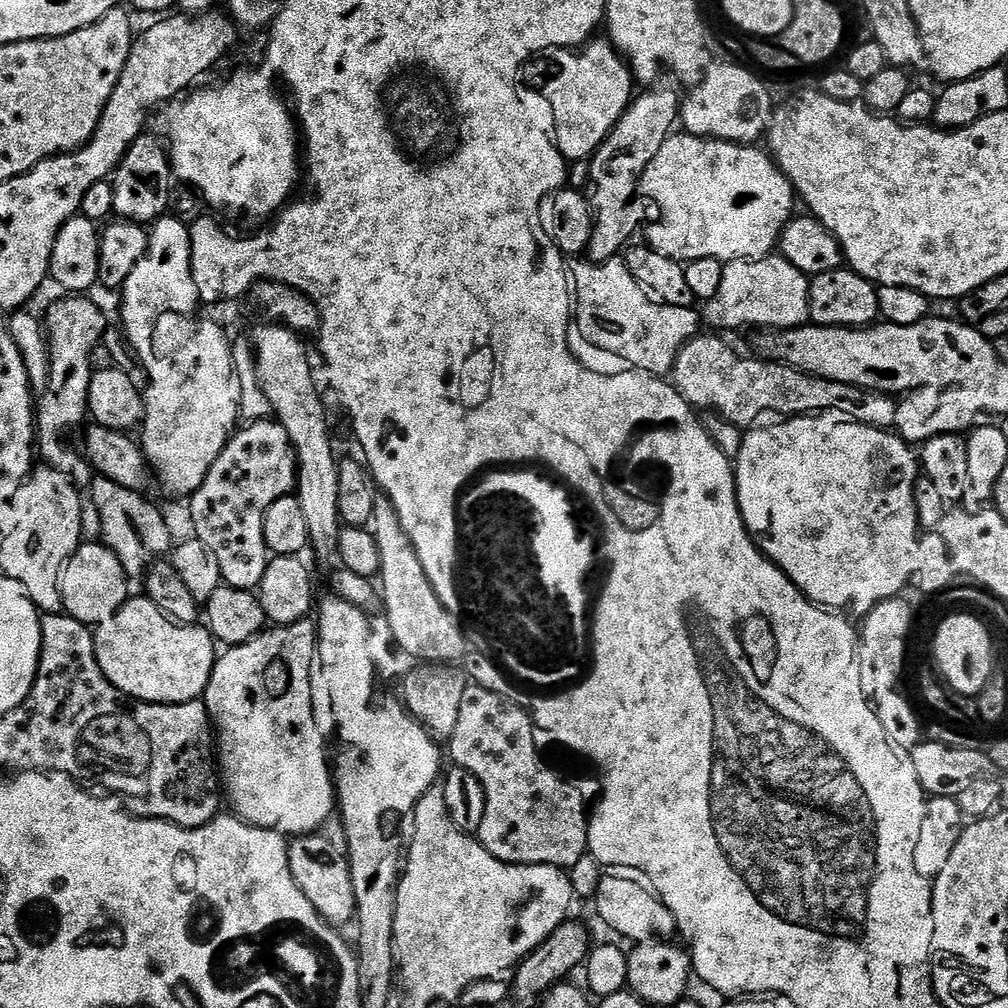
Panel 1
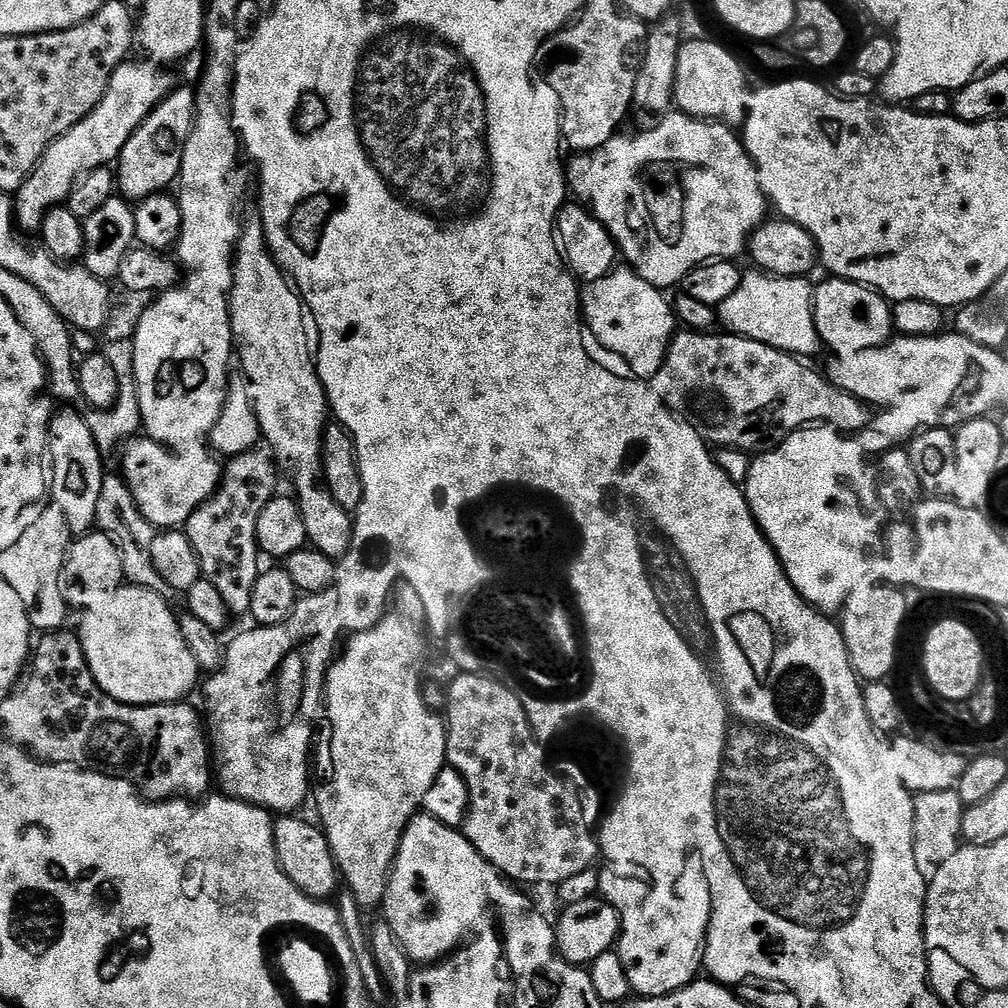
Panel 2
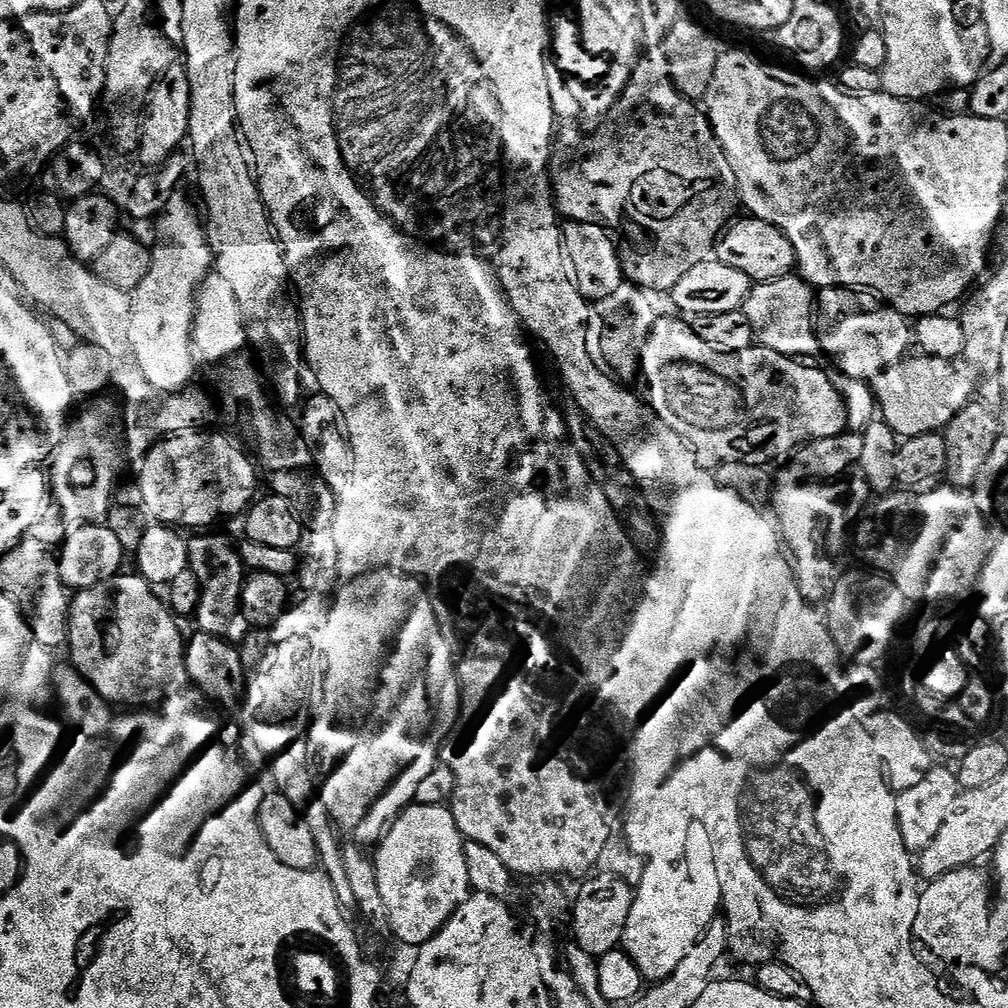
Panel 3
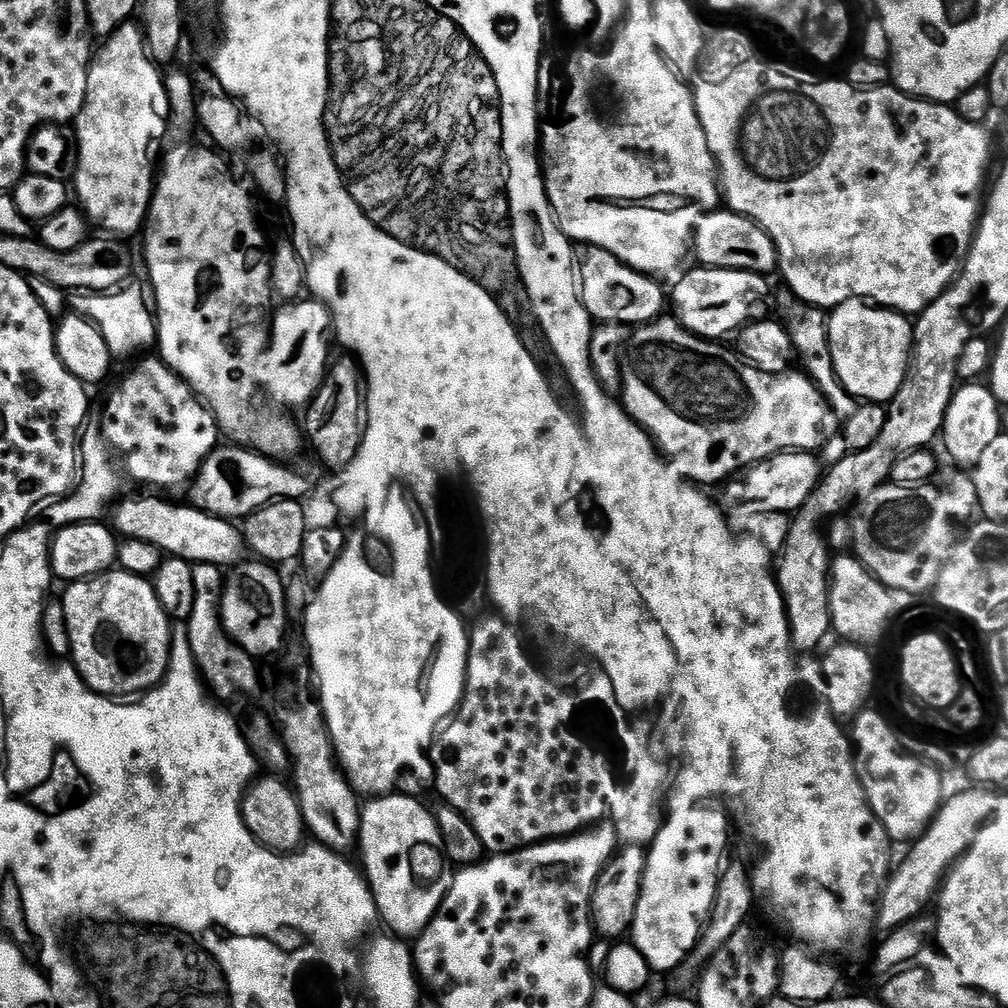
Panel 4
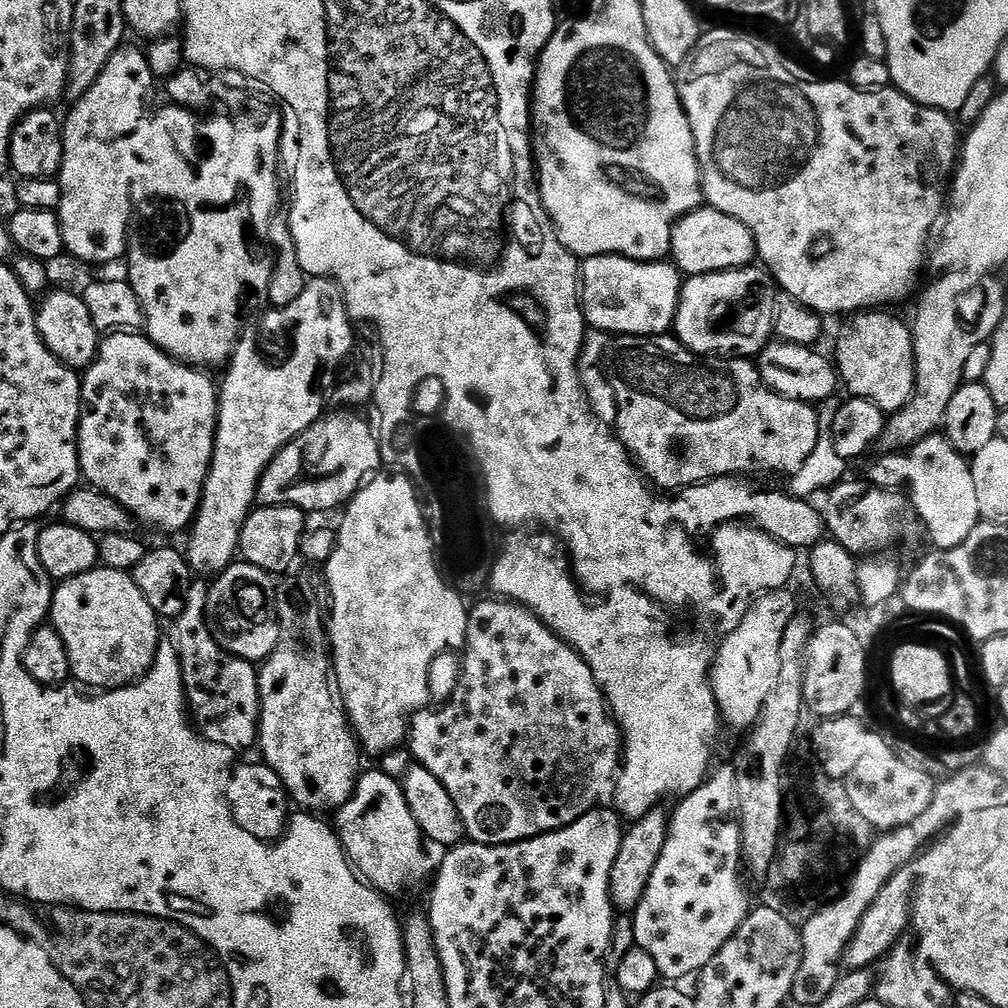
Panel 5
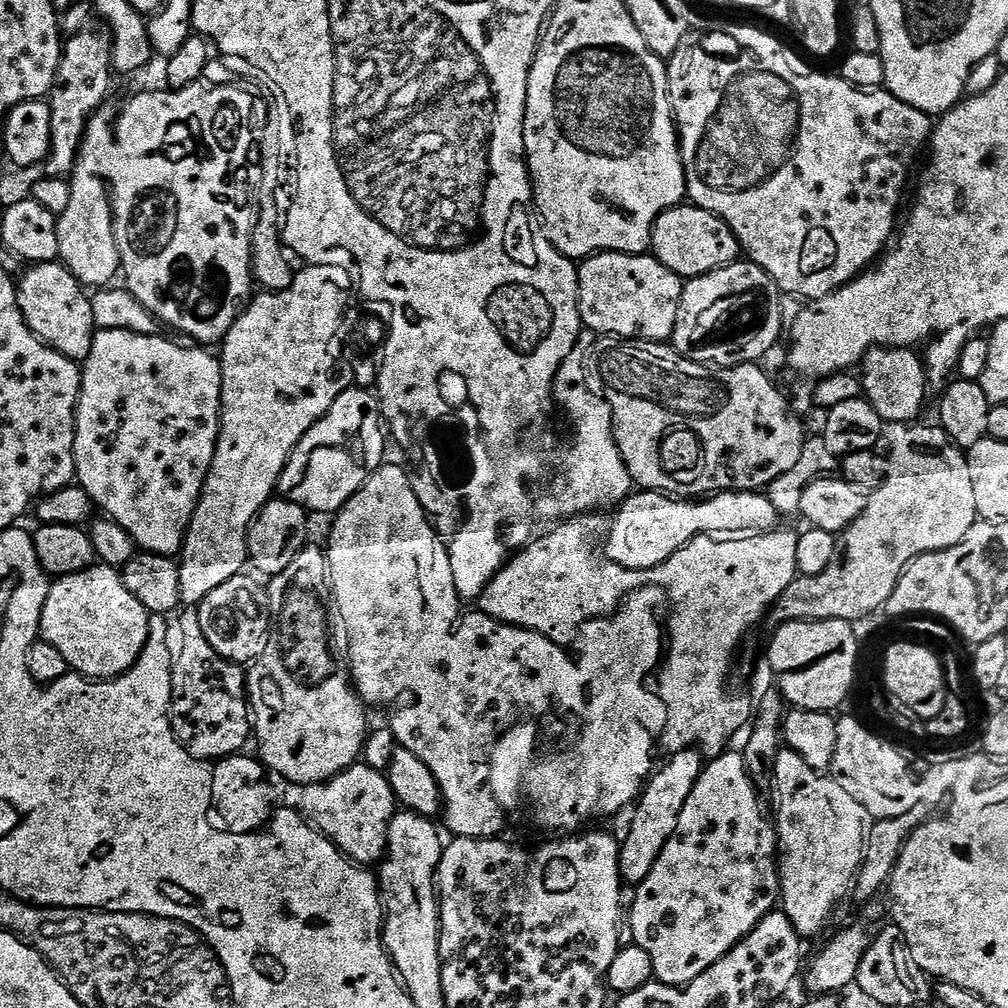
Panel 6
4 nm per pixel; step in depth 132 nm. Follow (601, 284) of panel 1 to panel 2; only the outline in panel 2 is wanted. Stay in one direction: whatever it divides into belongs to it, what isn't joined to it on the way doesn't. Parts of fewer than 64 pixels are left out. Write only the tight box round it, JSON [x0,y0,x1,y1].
[585,267,678,377]

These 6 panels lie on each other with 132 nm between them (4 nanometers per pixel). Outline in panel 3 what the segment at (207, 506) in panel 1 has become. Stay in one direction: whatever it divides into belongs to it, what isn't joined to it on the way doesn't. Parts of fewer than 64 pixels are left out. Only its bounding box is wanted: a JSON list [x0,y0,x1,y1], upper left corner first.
[188,534,250,646]

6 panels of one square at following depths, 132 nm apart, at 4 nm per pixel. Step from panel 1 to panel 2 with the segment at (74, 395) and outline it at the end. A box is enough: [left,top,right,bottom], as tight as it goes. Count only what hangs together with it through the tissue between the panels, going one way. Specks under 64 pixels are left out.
[48,410,106,530]

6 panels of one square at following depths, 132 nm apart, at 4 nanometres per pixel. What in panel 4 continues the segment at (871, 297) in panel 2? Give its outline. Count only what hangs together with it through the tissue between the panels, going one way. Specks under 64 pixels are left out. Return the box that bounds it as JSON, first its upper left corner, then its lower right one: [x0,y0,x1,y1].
[827,298,914,406]

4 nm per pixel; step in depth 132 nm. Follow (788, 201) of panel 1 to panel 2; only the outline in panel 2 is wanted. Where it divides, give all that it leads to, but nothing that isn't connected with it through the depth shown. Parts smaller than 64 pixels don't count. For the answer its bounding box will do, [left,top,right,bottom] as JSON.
[566,110,770,290]

